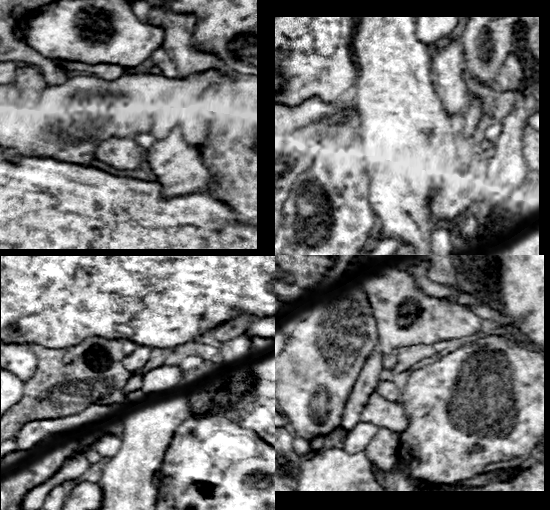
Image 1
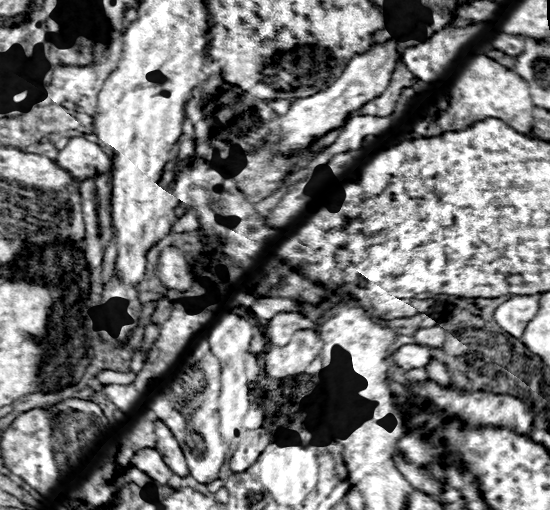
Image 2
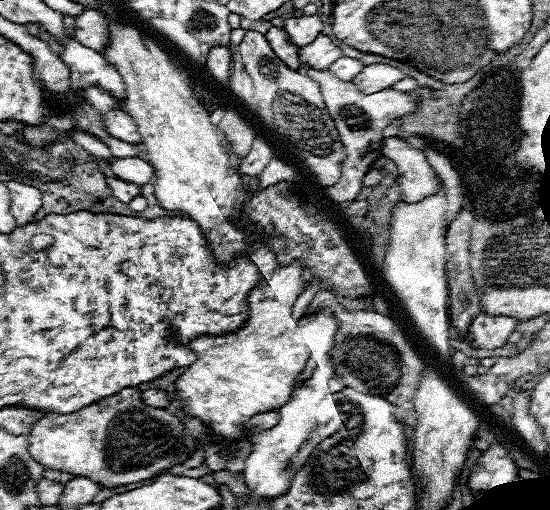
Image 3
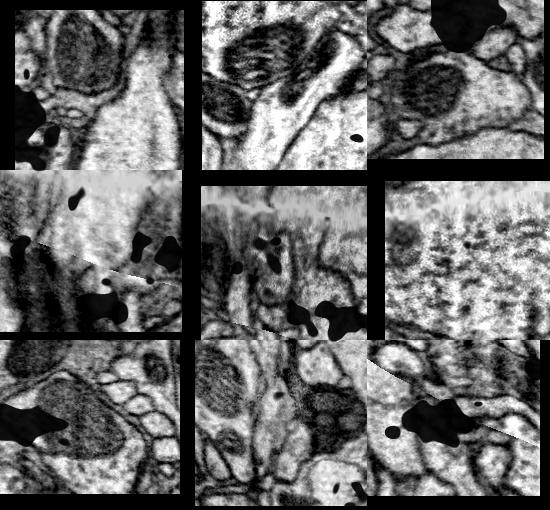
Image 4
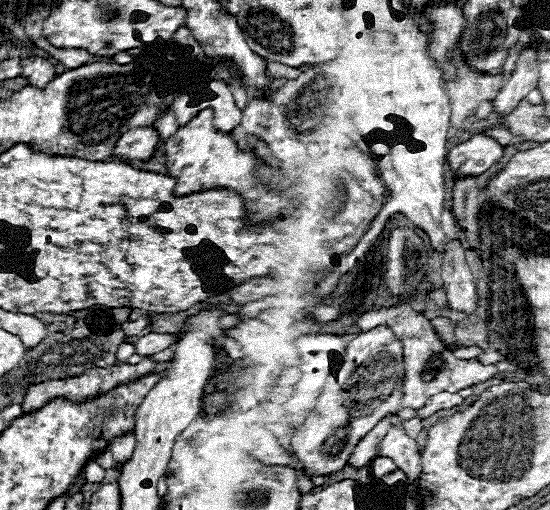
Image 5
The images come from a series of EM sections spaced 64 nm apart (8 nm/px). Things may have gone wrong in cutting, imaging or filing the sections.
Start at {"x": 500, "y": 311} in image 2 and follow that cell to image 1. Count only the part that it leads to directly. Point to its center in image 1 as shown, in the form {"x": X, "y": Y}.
{"x": 19, "y": 361}

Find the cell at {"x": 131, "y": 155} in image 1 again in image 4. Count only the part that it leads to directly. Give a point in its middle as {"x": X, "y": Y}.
{"x": 407, "y": 129}

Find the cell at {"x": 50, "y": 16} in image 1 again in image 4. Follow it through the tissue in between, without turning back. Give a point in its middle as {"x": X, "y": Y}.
{"x": 409, "y": 29}

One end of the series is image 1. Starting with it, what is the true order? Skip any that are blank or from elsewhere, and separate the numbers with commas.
1, 5, 2, 3, 4

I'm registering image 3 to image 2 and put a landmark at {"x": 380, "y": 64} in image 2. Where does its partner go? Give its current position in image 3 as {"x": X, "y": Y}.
{"x": 255, "y": 491}

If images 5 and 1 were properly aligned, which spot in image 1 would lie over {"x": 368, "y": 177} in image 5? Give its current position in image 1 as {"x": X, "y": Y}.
{"x": 352, "y": 202}

